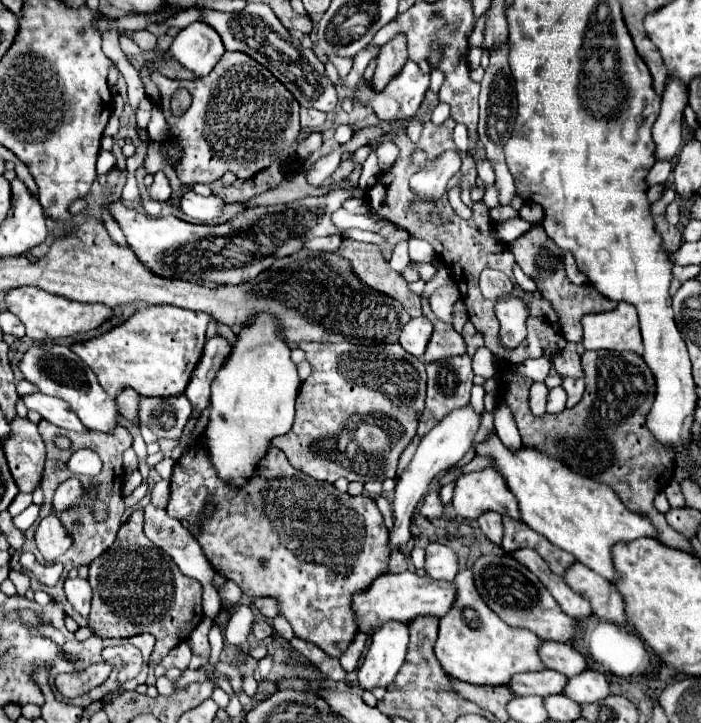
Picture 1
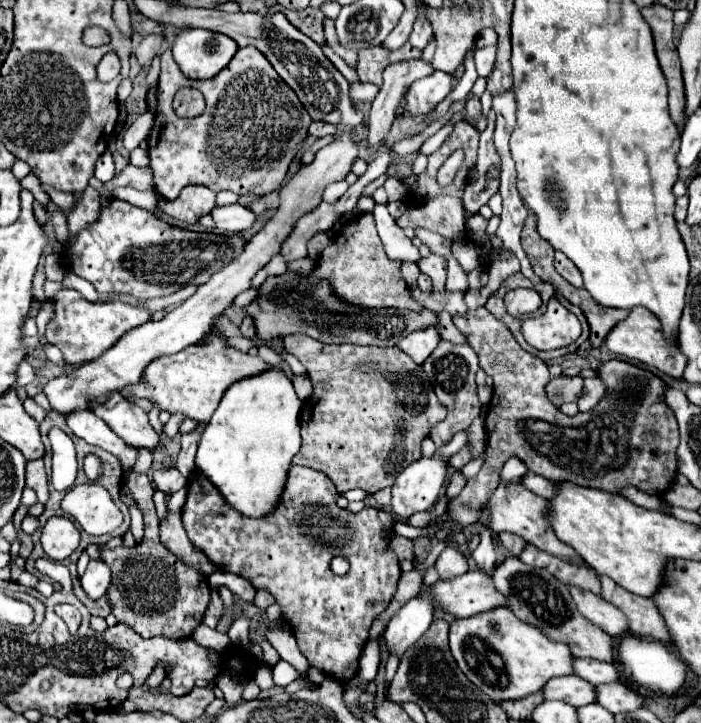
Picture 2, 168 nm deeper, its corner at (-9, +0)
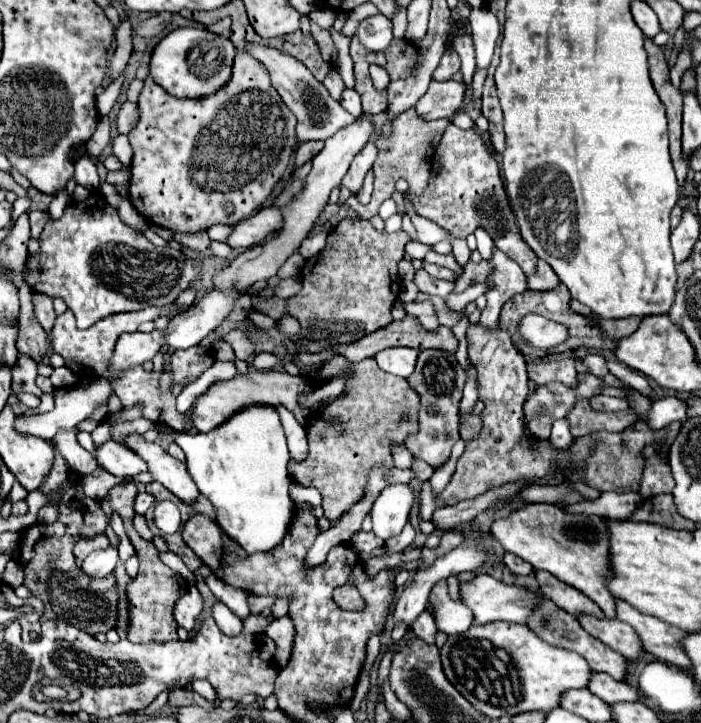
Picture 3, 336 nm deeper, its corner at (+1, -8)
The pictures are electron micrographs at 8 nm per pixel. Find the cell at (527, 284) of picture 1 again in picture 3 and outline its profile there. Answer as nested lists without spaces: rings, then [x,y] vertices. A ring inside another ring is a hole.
[[[493,251],[493,259],[491,263],[495,265],[495,273],[489,277],[489,281],[495,283],[495,287],[491,291],[487,291],[487,307],[481,315],[481,325],[489,331],[499,327],[499,315],[503,305],[515,297],[517,293],[527,291],[525,287],[525,275],[521,271],[521,267],[513,261],[509,261],[509,257],[501,251]]]

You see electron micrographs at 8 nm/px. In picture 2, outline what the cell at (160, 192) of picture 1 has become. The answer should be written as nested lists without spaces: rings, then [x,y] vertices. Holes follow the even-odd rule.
[[[243,47],[235,53],[231,63],[213,79],[195,81],[181,73],[177,63],[173,61],[171,51],[161,55],[161,75],[159,75],[159,111],[155,117],[155,127],[149,135],[149,157],[151,169],[155,175],[155,189],[169,201],[177,199],[185,185],[205,185],[211,191],[231,189],[239,195],[255,195],[261,197],[265,193],[275,191],[295,157],[295,153],[303,147],[307,137],[307,127],[311,117],[307,109],[301,105],[299,97],[283,83],[271,63],[259,53],[255,47]],[[181,87],[197,87],[207,101],[207,111],[197,119],[179,119],[173,115],[171,99]]]

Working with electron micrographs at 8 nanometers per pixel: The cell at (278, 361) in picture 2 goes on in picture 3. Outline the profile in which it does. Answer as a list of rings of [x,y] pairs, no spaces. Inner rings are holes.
[[[279,407],[277,413],[279,413],[281,423],[283,423],[283,431],[285,431],[285,437],[287,437],[289,451],[291,451],[291,459],[293,461],[305,461],[305,457],[309,453],[305,429],[297,423],[295,415],[291,411],[287,411],[285,407]]]

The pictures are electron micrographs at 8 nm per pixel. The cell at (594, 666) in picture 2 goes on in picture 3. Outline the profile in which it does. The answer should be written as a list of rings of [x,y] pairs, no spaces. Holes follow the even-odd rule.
[[[593,673],[589,683],[589,691],[593,691],[605,703],[635,703],[641,699],[639,691],[635,691],[627,681],[615,681],[611,675]]]

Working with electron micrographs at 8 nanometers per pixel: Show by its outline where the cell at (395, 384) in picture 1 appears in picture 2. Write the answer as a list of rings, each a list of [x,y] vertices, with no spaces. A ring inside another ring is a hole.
[[[309,335],[285,337],[285,349],[293,353],[307,369],[313,383],[313,395],[303,403],[301,437],[303,445],[293,457],[293,465],[311,467],[325,473],[339,493],[361,487],[375,493],[391,487],[395,477],[407,463],[421,455],[421,441],[429,435],[431,427],[445,419],[447,409],[437,401],[431,381],[419,363],[415,363],[399,347],[359,347],[359,345],[327,345],[311,339]]]

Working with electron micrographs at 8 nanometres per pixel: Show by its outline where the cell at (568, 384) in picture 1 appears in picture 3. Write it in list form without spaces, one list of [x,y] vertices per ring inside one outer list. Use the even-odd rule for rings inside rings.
[[[597,395],[591,399],[593,409],[597,411],[621,411],[629,407],[627,399],[617,399],[617,397],[609,397],[609,395]]]

